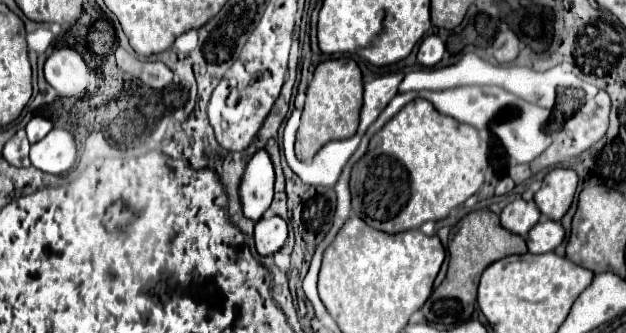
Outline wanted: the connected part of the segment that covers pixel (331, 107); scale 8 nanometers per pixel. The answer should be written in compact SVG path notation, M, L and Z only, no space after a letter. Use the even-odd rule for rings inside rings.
M348 56L320 62L316 66L314 78L308 84L306 106L302 110L302 124L296 136L296 156L300 160L310 160L316 152L332 140L344 140L356 134L360 124L362 108L362 72L358 64Z

